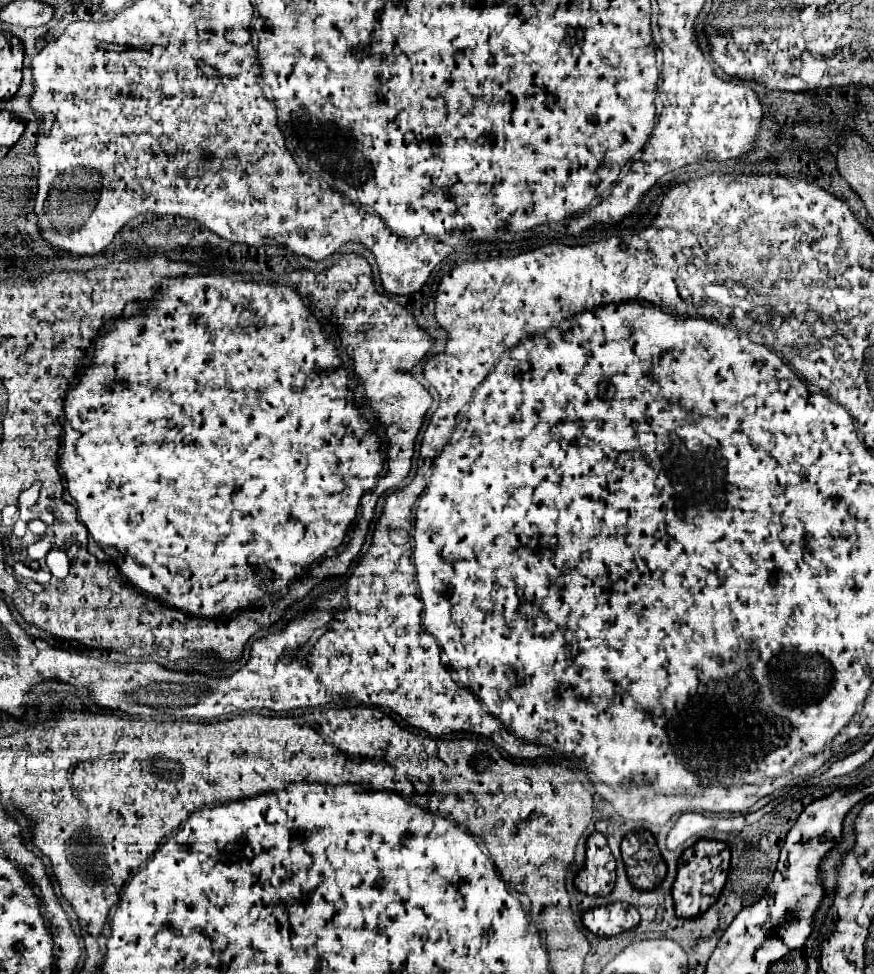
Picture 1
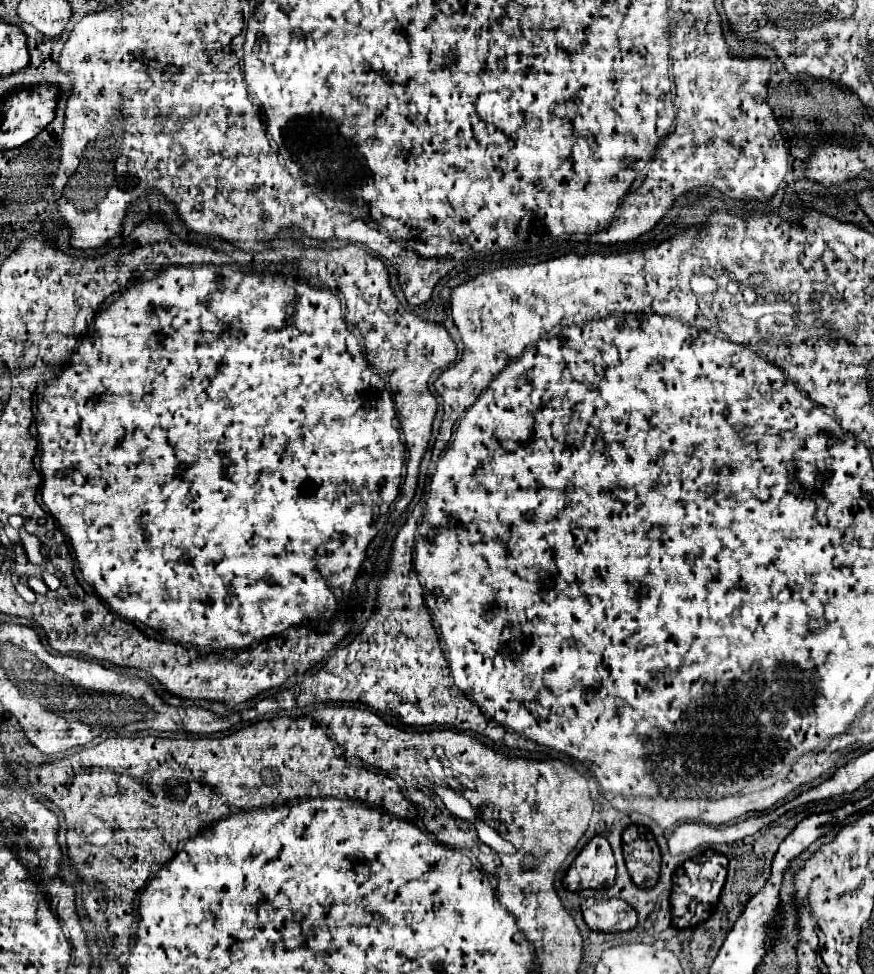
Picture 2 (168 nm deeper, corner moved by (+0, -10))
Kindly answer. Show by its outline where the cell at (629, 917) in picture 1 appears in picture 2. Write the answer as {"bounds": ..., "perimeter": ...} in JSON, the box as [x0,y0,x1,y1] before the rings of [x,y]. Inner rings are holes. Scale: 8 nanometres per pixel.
{"bounds":[582,899,636,933],"perimeter":[[[584,899],[582,913],[592,931],[622,933],[636,927],[636,911],[622,899]]]}

